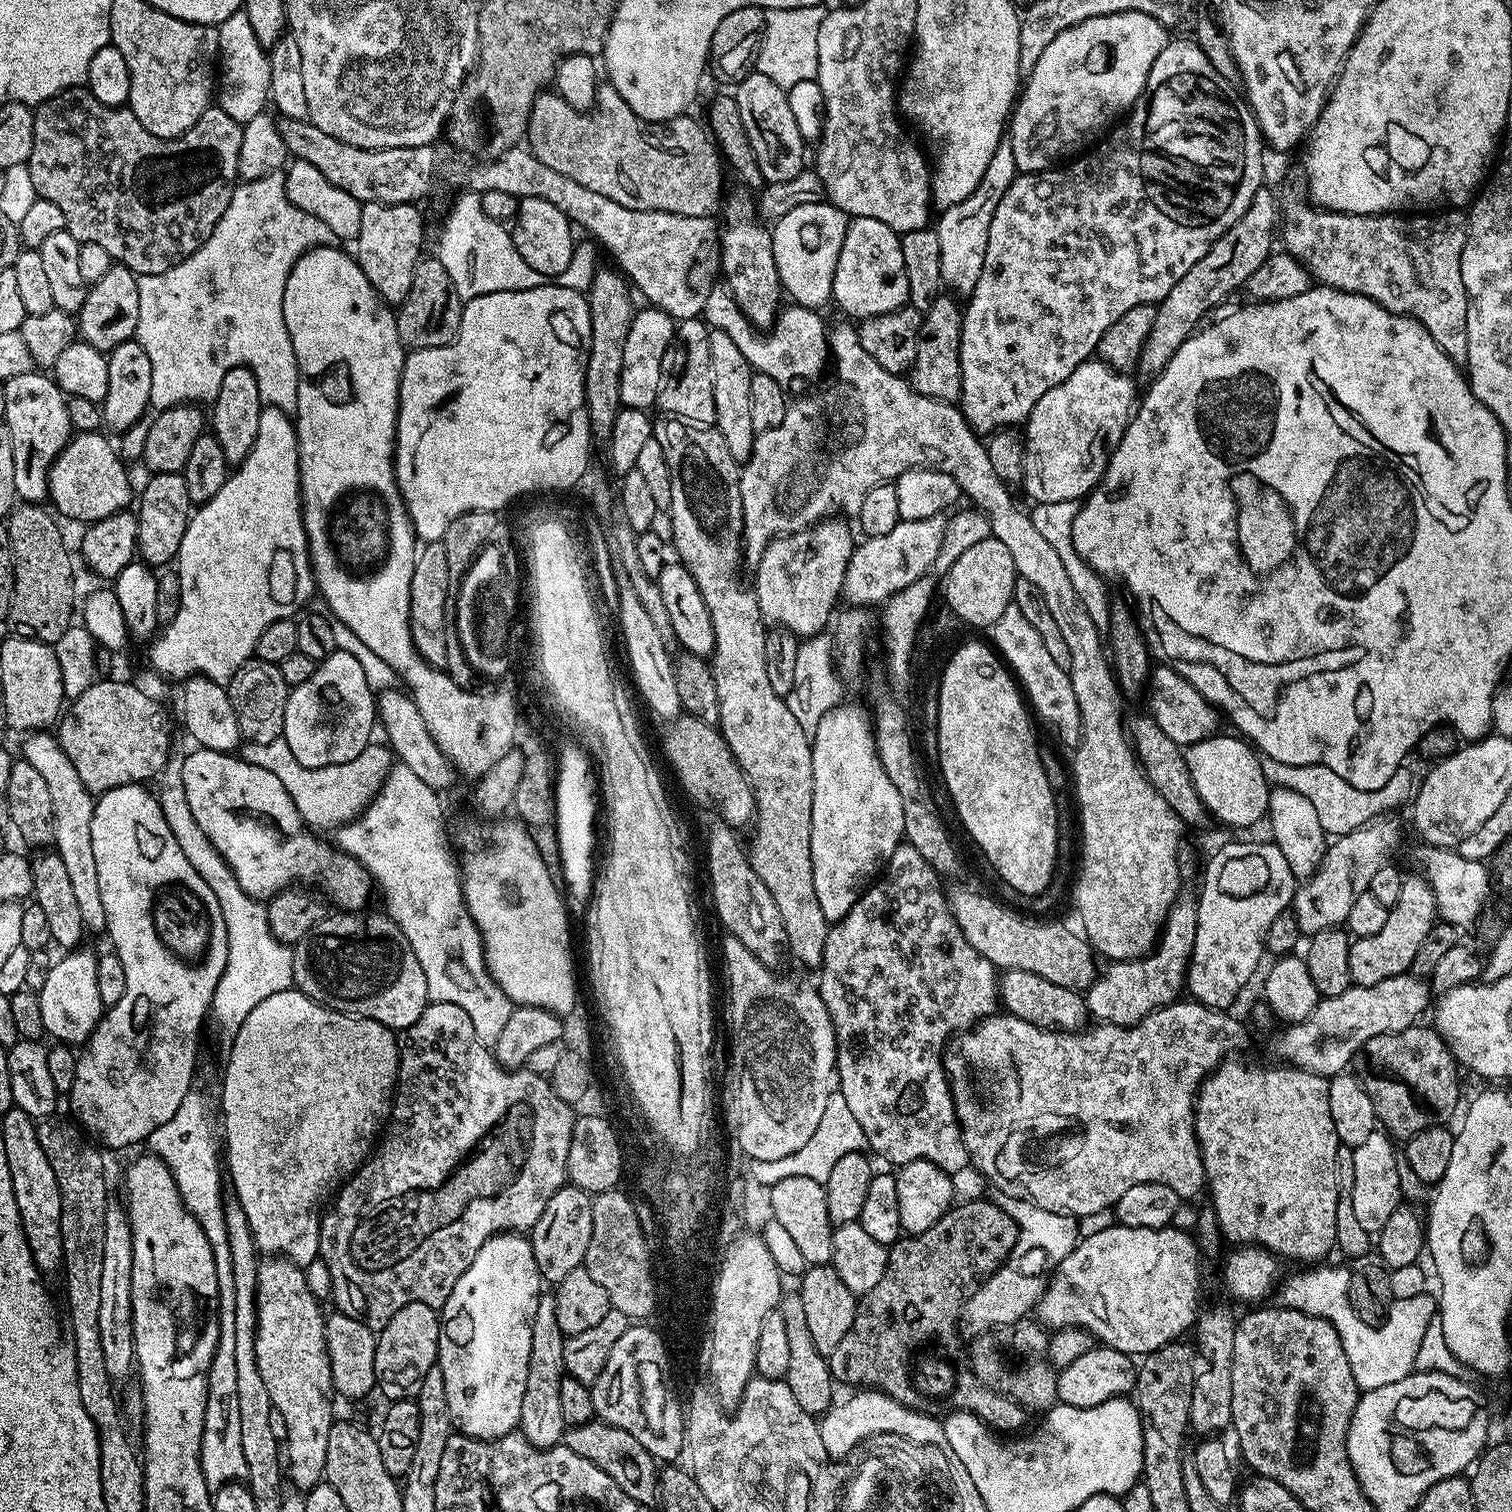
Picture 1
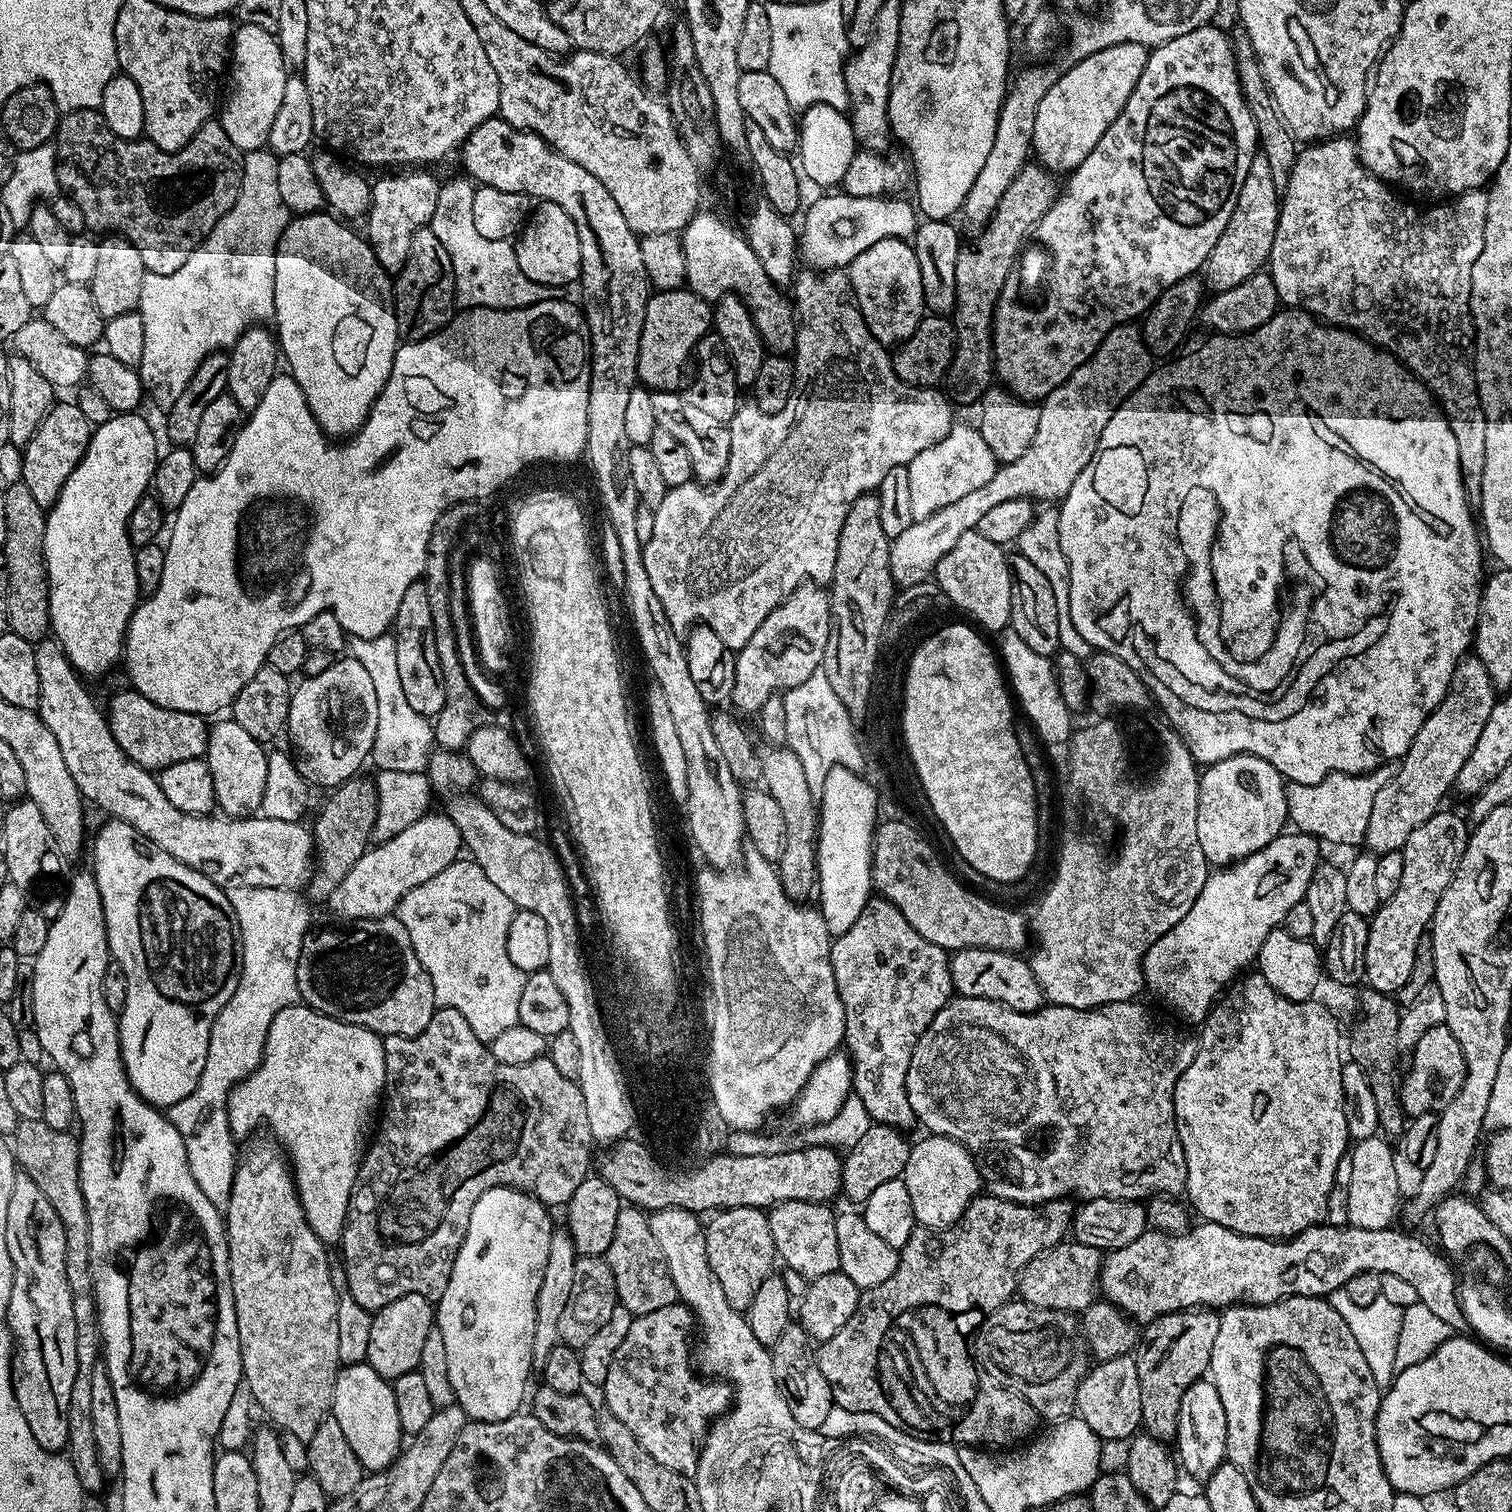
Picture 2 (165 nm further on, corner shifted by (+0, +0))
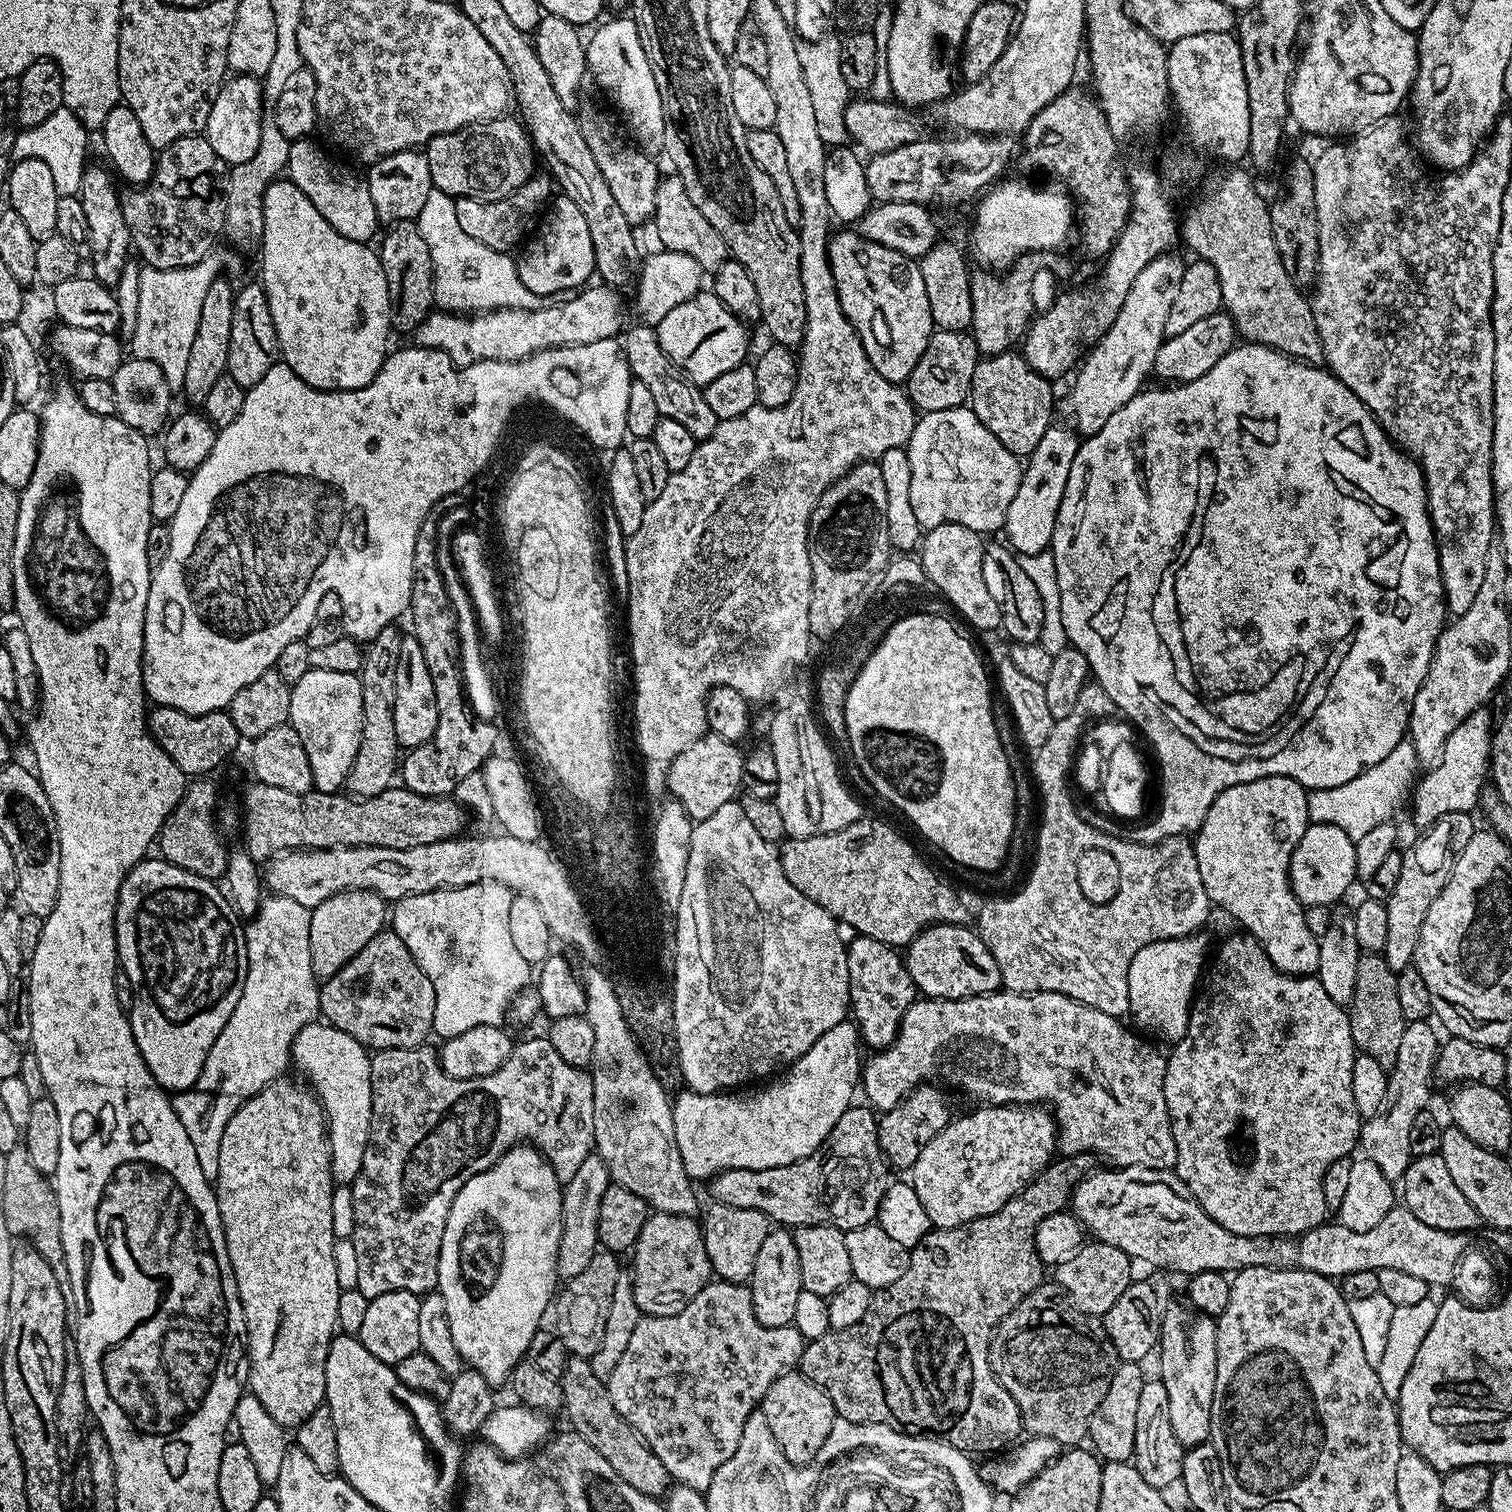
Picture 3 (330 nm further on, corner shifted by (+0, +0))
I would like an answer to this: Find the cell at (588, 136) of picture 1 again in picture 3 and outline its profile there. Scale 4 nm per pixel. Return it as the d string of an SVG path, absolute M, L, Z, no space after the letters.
M588 108L584 113L579 113L580 129L582 138L586 138L586 146L590 146L590 154L594 154L594 162L598 162L598 170L602 170L602 178L606 178L606 183L610 185L610 191L614 193L614 198L618 202L618 207L622 209L622 214L634 226L641 226L653 219L656 210L656 195L658 186L662 179L662 172L656 169L656 164L649 153L641 150L635 143L624 144L622 137L616 133L616 124L604 112L599 112L596 108Z

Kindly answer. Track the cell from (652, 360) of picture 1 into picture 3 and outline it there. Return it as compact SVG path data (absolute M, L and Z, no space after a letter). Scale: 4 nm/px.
M710 290L697 292L693 300L674 306L660 324L655 325L656 340L669 358L694 384L701 386L714 382L718 374L734 370L748 357L748 332L745 321L737 318Z

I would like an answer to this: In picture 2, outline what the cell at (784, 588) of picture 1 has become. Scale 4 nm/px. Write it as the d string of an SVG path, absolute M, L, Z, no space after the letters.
M815 582L799 584L784 602L779 604L761 622L756 633L752 635L752 642L735 653L736 685L730 701L733 709L741 708L744 712L759 713L760 708L766 702L766 698L806 682L806 678L810 678L810 674L823 665L828 632L832 629L832 615L830 614L828 598L829 593Z

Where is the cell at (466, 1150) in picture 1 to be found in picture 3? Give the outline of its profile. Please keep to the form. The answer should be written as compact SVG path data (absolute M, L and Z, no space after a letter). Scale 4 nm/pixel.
M547 1038L524 1040L521 1044L519 1041L512 1049L512 1057L497 1072L469 1080L452 1078L450 1074L444 1072L444 1068L440 1065L437 1049L428 1047L381 1048L373 1051L370 1056L372 1061L370 1066L370 1082L372 1083L370 1134L368 1135L366 1154L362 1158L362 1170L350 1185L354 1198L354 1222L356 1223L354 1233L354 1241L356 1240L356 1284L354 1284L354 1288L368 1300L398 1290L427 1294L436 1288L438 1258L442 1250L442 1230L446 1230L446 1218L450 1214L450 1206L454 1202L458 1190L462 1190L462 1186L466 1186L466 1182L470 1182L470 1178L474 1178L474 1174L482 1174L482 1170L494 1166L511 1148L523 1145L527 1141L537 1152L544 1155L549 1166L556 1171L556 1177L560 1180L561 1185L568 1184L570 1178L574 1178L574 1173L581 1168L582 1162L586 1162L586 1158L593 1155L594 1152L594 1086L591 1075L583 1068L575 1068L562 1062L558 1050L554 1050L554 1046L550 1046Z

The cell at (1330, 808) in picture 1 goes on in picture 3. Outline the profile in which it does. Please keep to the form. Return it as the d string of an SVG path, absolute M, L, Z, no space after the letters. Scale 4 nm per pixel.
M1405 738L1374 766L1370 766L1358 778L1350 778L1350 782L1342 782L1342 786L1329 788L1313 788L1308 792L1308 819L1314 824L1338 826L1351 838L1363 838L1374 826L1382 826L1393 819L1396 807L1405 803L1417 775L1418 761L1411 739Z

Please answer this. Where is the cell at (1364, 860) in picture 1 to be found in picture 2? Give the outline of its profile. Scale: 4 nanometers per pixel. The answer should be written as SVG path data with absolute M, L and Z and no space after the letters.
M1465 655L1454 670L1448 693L1444 695L1439 706L1428 715L1426 722L1422 722L1410 750L1400 760L1400 772L1394 774L1394 778L1386 782L1386 786L1382 786L1382 790L1378 790L1378 795L1374 797L1374 810L1370 810L1370 826L1364 835L1364 844L1369 853L1401 851L1406 838L1410 838L1410 834L1414 834L1414 830L1422 826L1422 822L1441 811L1443 804L1440 803L1448 791L1453 791L1458 770L1462 770L1466 758L1470 758L1470 750L1474 750L1478 734L1482 734L1482 726L1486 726L1486 718L1490 718L1490 710L1497 699L1497 689L1493 688L1490 674L1479 656Z

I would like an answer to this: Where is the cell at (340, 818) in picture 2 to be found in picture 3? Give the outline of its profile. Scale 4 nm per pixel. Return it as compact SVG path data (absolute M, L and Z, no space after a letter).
M393 626L383 628L373 640L367 641L364 648L364 664L358 673L362 686L362 742L358 742L358 754L354 758L354 766L350 766L350 774L346 785L353 797L363 798L377 796L393 787L398 769L402 764L402 749L398 742L398 734L394 731L394 702L398 686L398 658L402 658L403 631Z

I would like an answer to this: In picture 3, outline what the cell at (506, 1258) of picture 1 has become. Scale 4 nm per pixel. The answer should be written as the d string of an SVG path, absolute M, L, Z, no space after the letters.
M531 1146L511 1148L494 1166L482 1170L482 1174L474 1174L474 1178L470 1178L470 1182L466 1182L466 1186L462 1186L462 1190L458 1190L458 1194L450 1206L450 1214L446 1218L446 1230L442 1230L442 1250L438 1258L436 1288L442 1294L442 1298L446 1298L446 1318L450 1318L450 1334L454 1334L454 1344L458 1346L458 1354L462 1354L467 1367L478 1370L486 1378L486 1382L490 1382L493 1386L500 1386L503 1380L505 1383L511 1377L514 1366L527 1357L530 1338L534 1338L536 1331L542 1327L543 1320L540 1319L543 1318L548 1303L550 1303L550 1308L557 1295L556 1263L558 1262L558 1244L560 1242L562 1242L562 1185L556 1177L556 1171L549 1166L544 1155Z

